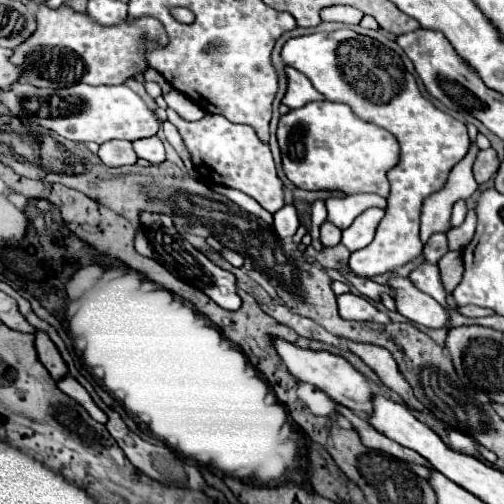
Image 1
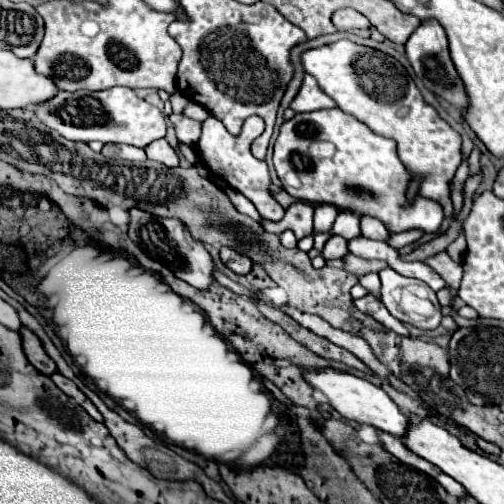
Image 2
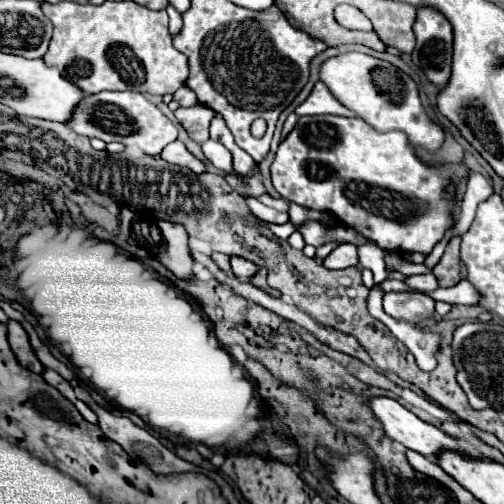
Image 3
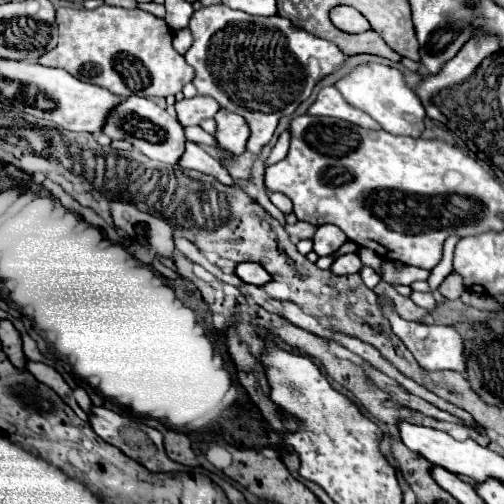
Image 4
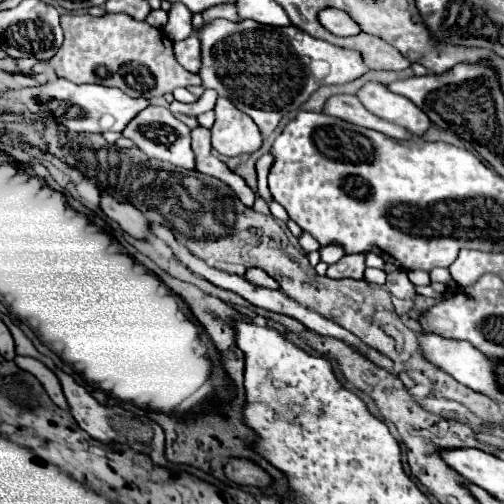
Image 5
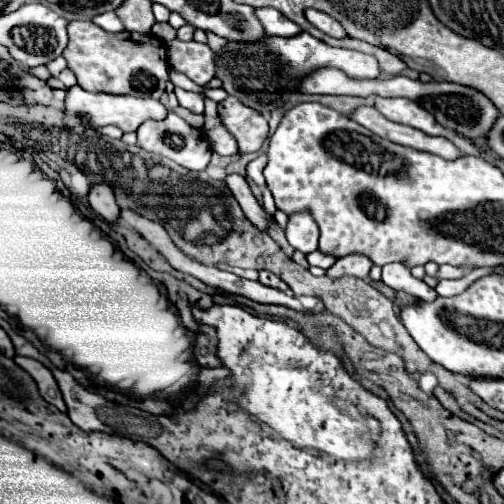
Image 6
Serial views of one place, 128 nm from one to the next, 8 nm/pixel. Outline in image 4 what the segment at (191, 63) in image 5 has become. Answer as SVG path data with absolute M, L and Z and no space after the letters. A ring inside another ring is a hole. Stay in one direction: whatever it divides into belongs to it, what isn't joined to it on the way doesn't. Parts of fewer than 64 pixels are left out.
M188 28L174 30L174 38L172 38L172 42L174 42L174 48L176 48L180 54L184 54L184 52L190 48L190 44L192 44L190 30L188 30Z

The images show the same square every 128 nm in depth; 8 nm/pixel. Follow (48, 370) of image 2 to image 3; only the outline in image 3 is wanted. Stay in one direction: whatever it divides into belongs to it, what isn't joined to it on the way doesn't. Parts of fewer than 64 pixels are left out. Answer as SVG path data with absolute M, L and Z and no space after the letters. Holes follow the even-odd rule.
M10 320L10 322L8 322L8 342L10 342L10 346L12 346L18 362L20 362L24 368L28 368L28 370L32 370L32 372L36 372L36 374L42 374L42 372L44 372L42 362L38 360L36 352L34 352L32 346L30 346L30 340L28 340L26 330L24 330L22 324L16 322L16 320Z

